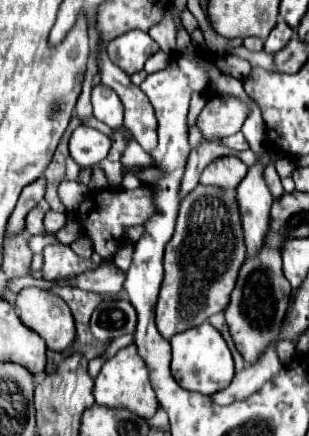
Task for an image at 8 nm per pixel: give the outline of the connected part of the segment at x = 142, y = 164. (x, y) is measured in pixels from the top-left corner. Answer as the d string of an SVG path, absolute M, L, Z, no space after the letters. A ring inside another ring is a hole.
M131 139L131 141L129 141L129 145L127 145L127 151L123 153L121 163L123 163L123 165L129 165L129 167L149 169L149 167L153 165L153 161L151 161L151 159L153 159L153 157L151 157L151 155L147 155L147 153L139 147L139 143L135 143L135 139Z

